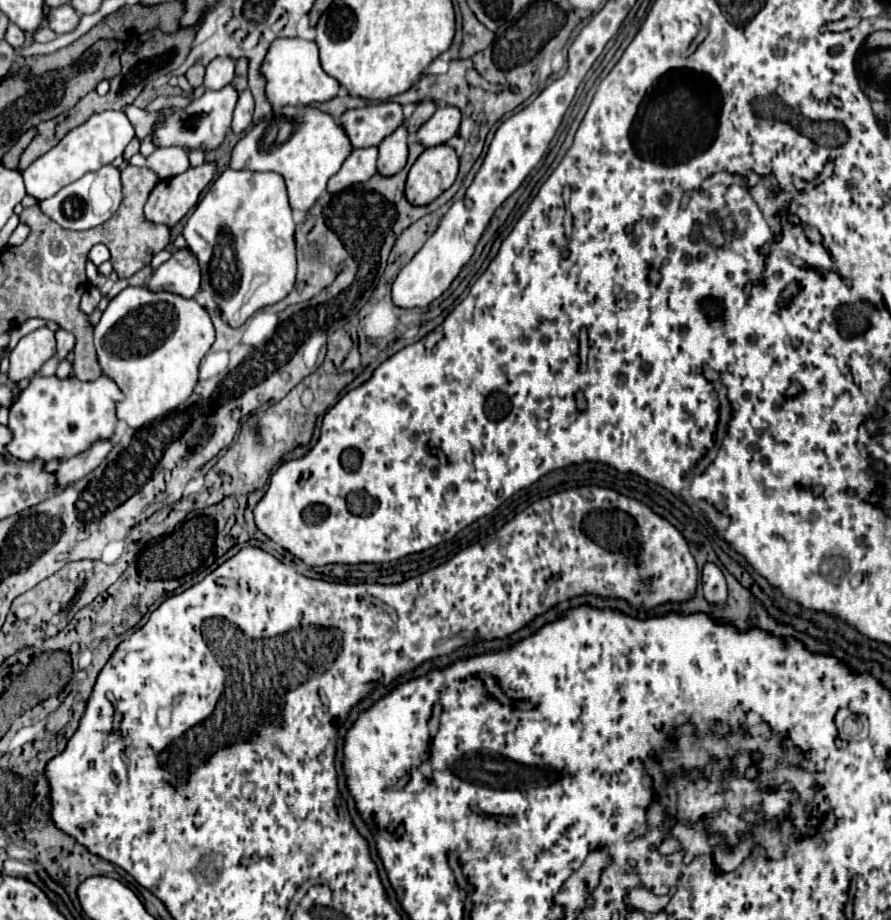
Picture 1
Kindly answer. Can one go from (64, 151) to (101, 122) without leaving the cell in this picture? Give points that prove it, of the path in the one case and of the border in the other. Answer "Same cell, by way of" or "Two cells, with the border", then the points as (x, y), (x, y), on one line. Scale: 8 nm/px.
Same cell, by way of (91, 151)

